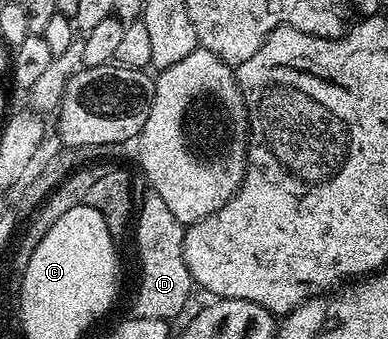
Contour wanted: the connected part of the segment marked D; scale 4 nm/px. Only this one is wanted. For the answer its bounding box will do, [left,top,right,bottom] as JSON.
[129,191,193,322]

